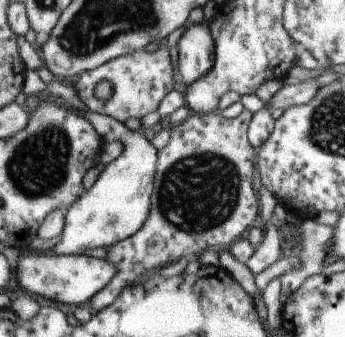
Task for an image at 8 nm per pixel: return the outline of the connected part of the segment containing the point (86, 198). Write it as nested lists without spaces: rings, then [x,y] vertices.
[[[56,77],[46,84],[46,92],[61,98],[69,109],[81,114],[93,126],[95,133],[104,140],[112,139],[121,142],[123,152],[113,162],[105,164],[93,185],[66,208],[63,229],[57,246],[51,252],[57,256],[81,255],[85,249],[109,247],[129,236],[132,236],[145,222],[150,208],[152,180],[157,161],[156,150],[152,147],[141,130],[127,130],[123,123],[112,120],[105,114],[90,112],[79,100],[73,88],[67,88]]]

